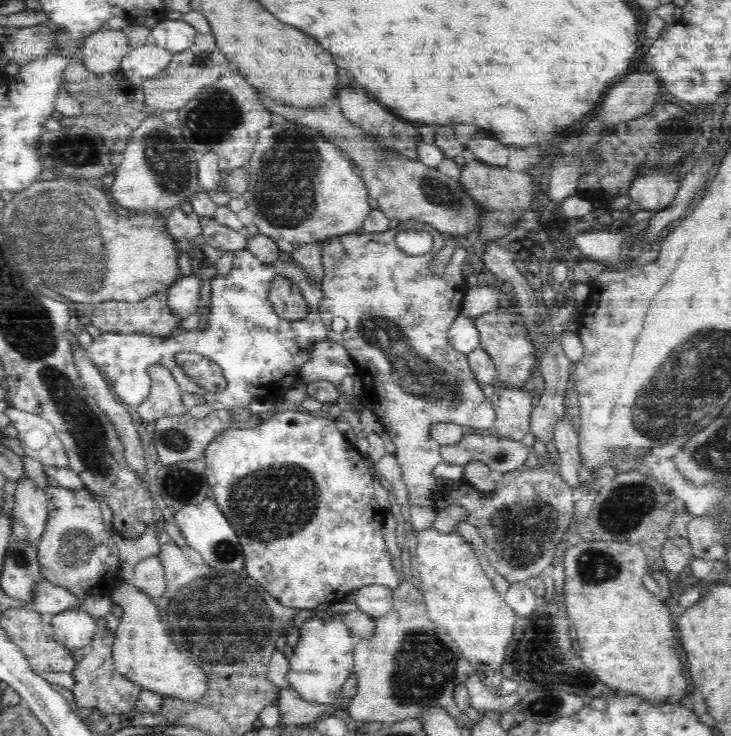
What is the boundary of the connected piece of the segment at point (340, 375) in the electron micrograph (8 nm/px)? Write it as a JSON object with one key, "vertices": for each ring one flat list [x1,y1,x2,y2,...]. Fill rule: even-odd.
{"vertices":[[329,339,317,342,311,352,311,358,299,370,302,384,326,380,340,388,346,376,353,376,357,365,349,352,337,342]]}

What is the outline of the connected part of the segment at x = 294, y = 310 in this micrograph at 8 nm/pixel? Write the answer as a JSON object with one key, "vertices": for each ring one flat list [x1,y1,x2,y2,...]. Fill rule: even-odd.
{"vertices":[[276,276,271,281,268,301,273,305,276,315,284,320,300,320,308,315,308,305,302,296,302,292,283,276]]}

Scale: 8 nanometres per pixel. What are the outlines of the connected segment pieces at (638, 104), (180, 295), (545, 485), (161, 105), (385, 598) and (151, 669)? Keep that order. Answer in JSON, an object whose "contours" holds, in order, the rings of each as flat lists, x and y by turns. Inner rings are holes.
{"contours":[[[630,72,628,78,608,90,596,116,607,118,607,126,628,122,647,113,661,92,660,80,653,72]],[[196,274,180,276,180,279,166,291,171,314,182,319,200,314,198,304,202,286,203,280]],[[546,464,546,468,505,472,499,476,499,484,492,491,478,490,466,479,460,479,457,486,449,489,437,486,432,494,432,506,436,511,448,505,464,508,468,513,466,522,478,530,486,543,486,558,494,573,502,575,510,584,550,571,562,536,573,522,575,502,572,488,552,470,552,464]],[[198,33,191,48,174,53,170,64,164,70,156,77,146,78,142,82,145,105,154,108,158,113,178,110,188,104,196,94,200,94,208,84,222,78,226,72,236,72,236,64,230,62,220,51,213,34]],[[370,584,356,590,356,606,373,617,381,617,393,607,393,591,387,586]],[[126,581,117,584,110,597,123,610,113,632,113,663,119,674,129,685,137,684,165,696,176,697,178,701,200,700,208,688,207,674,174,644,161,621,156,601]]]}

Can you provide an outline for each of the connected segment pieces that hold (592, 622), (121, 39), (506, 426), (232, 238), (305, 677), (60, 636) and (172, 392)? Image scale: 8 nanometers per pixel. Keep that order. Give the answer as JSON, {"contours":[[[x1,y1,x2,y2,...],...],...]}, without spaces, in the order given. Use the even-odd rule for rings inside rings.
{"contours":[[[581,540,565,551,564,560,562,566,564,566,564,586,563,586,563,604,566,607,567,617,571,620,571,624,574,624,576,628,576,634,580,650,578,651,579,658,583,660,583,663,594,672,600,682,604,682,606,686,609,686,613,690,623,690,628,694,643,695,643,698,650,700,658,700,662,698,668,698,668,696,682,696,686,695,688,688,688,680,682,672,682,662,680,662,680,654,676,650,678,646,678,638,674,634,674,628,672,628,672,618,670,618,670,612,668,612,668,620,662,620,662,616,666,612,666,604,669,599,662,600,662,598,654,598,652,594,648,594,648,591,642,585,642,578,648,576,650,568,646,563,646,549,644,546,632,544,630,542,606,542,606,541,584,541]],[[100,28,84,41,82,63,94,74,112,72,131,51,129,39,121,30]],[[497,384,490,396,495,421,488,434,508,440,522,440,529,434,535,398,529,392]],[[200,217,199,223,202,238,214,249,226,252,247,249,247,236,244,231,232,230,208,217]],[[338,613,328,618,314,616,304,622,299,631,300,639,288,658,290,668,287,679,290,689,308,702,334,704,341,700,342,687,353,672,353,650,357,640]],[[79,608,53,614,50,624,54,638,72,651,86,646,99,629,96,618]],[[152,365,147,372,152,379,152,388,148,398,138,406,138,414,147,421,186,414,188,409,182,402,182,393,169,370]]]}

